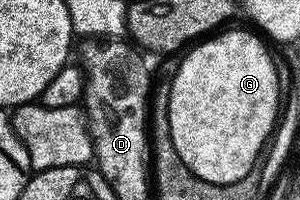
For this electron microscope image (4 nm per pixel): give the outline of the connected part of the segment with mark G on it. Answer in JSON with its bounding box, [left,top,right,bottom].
[168,28,282,181]

